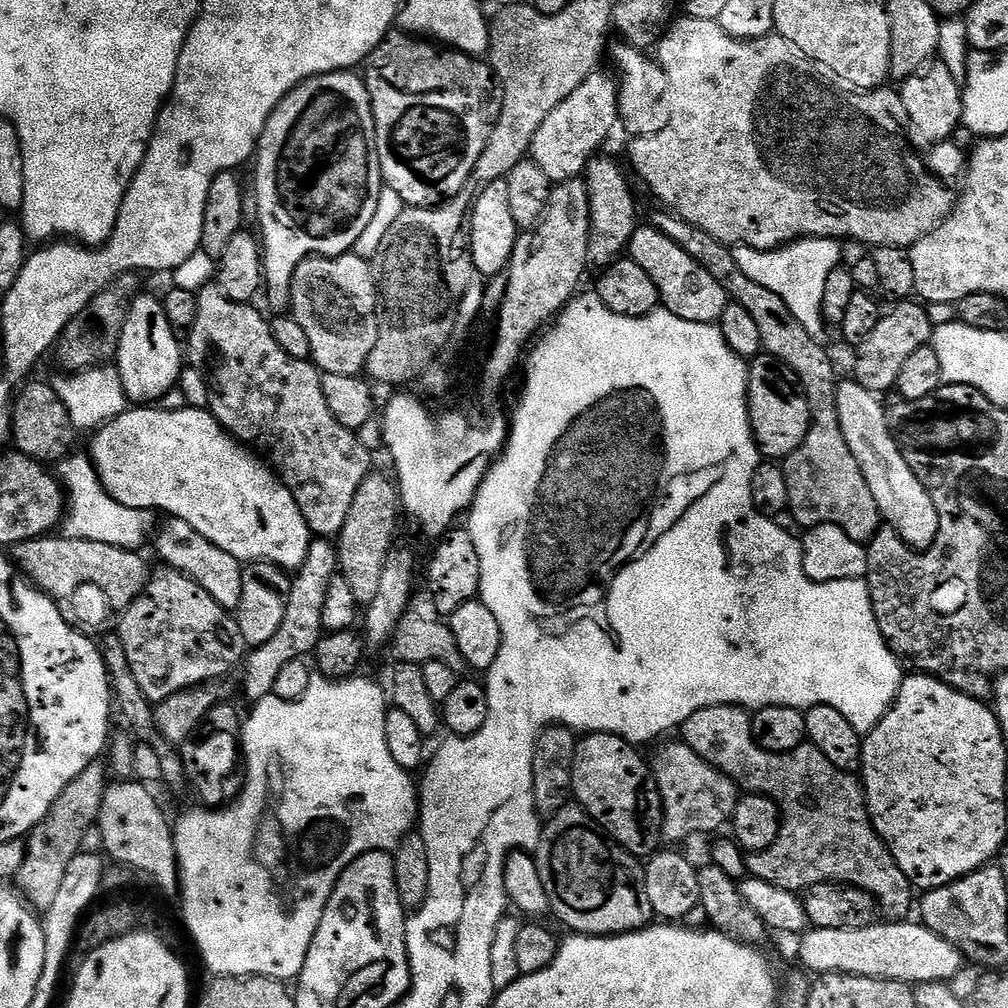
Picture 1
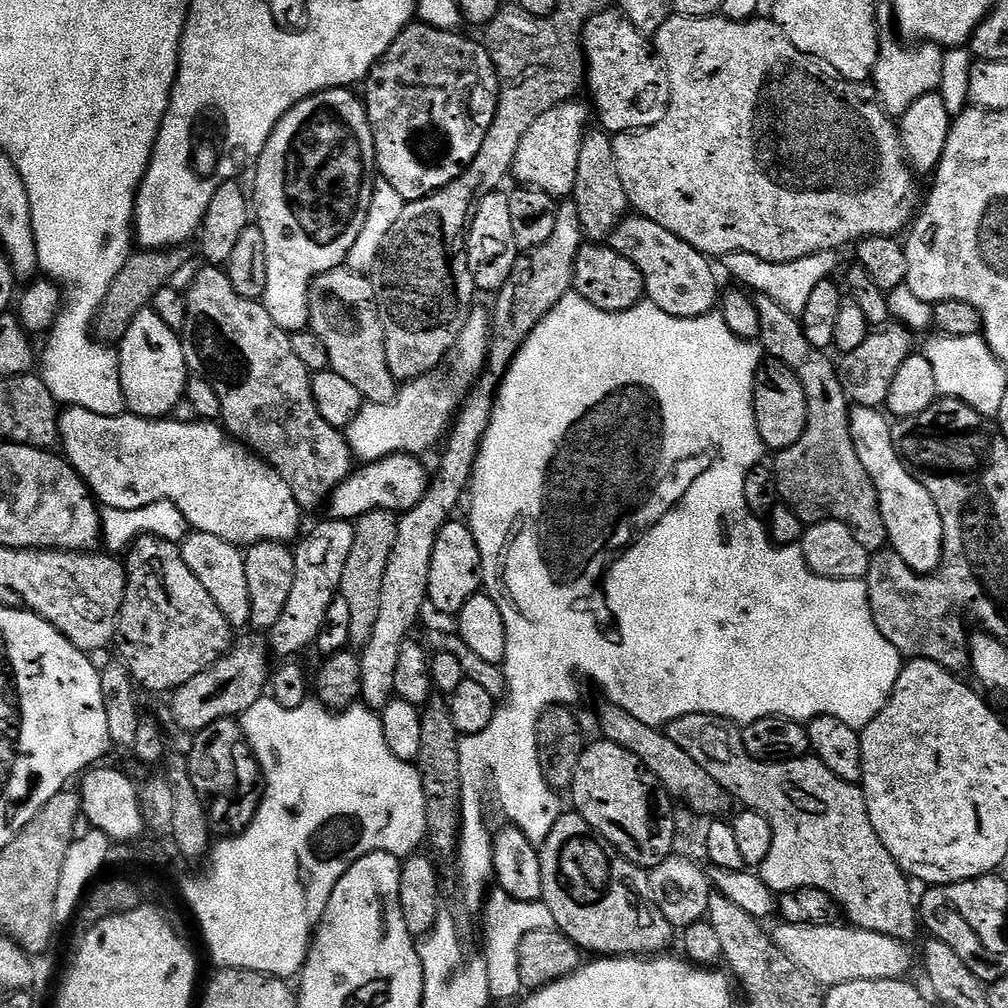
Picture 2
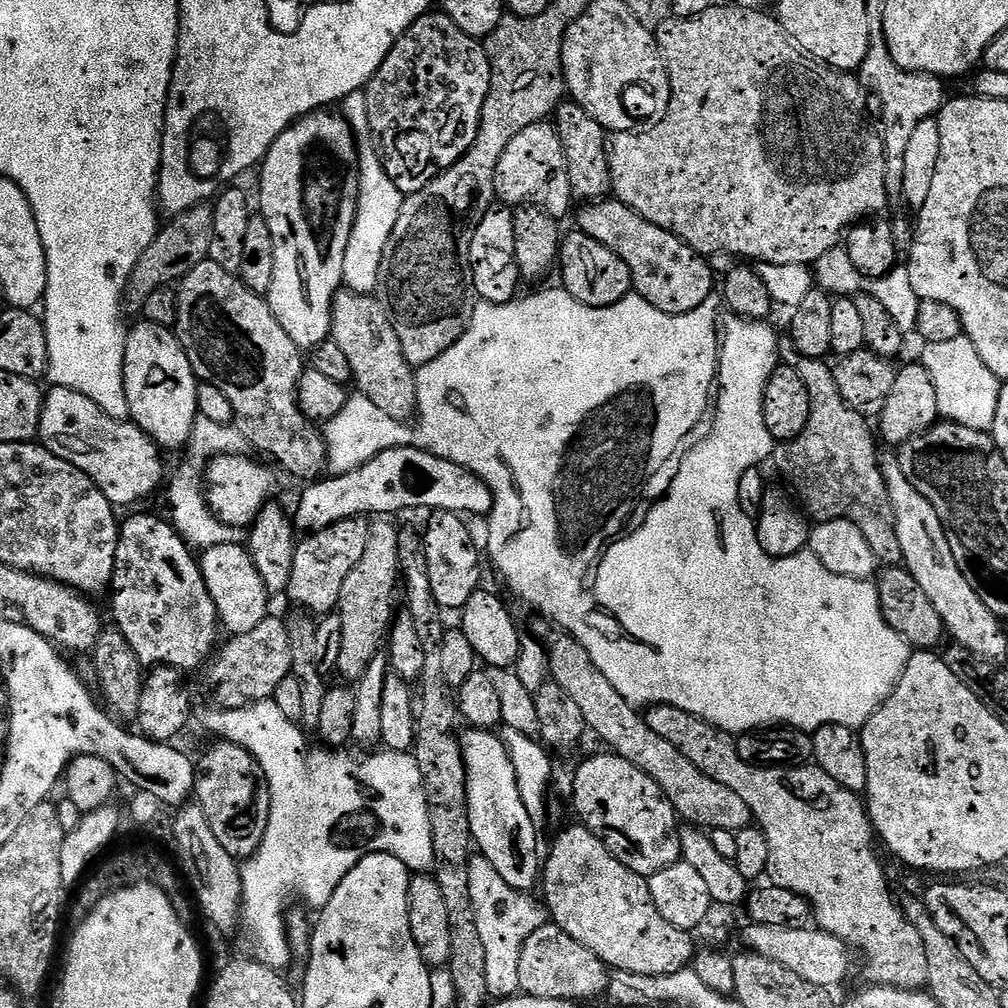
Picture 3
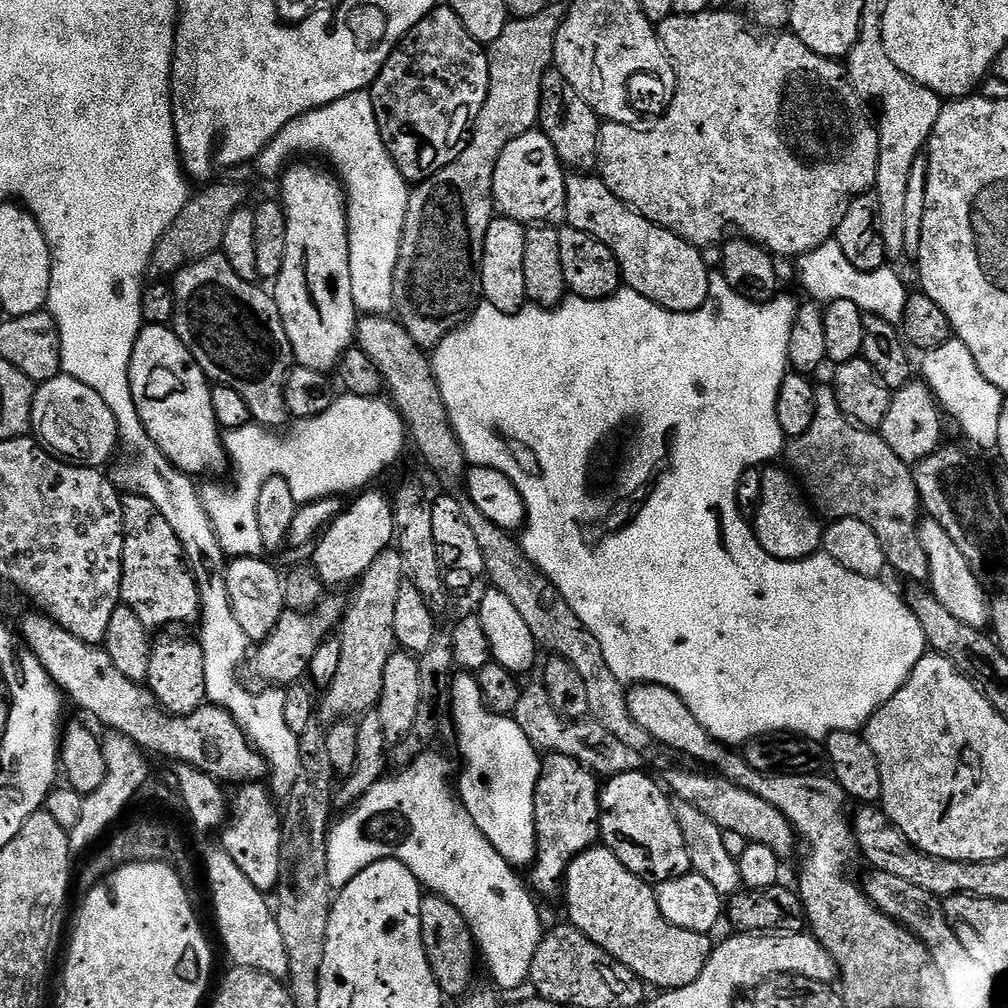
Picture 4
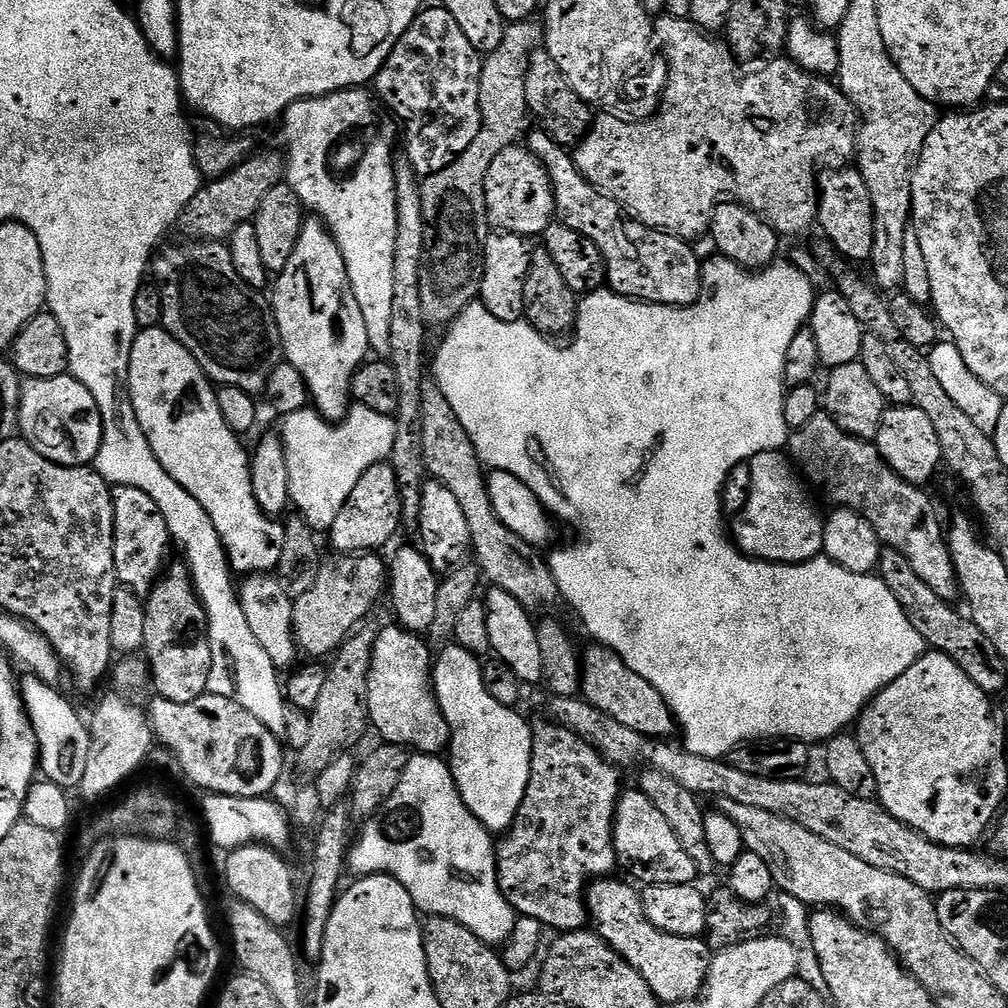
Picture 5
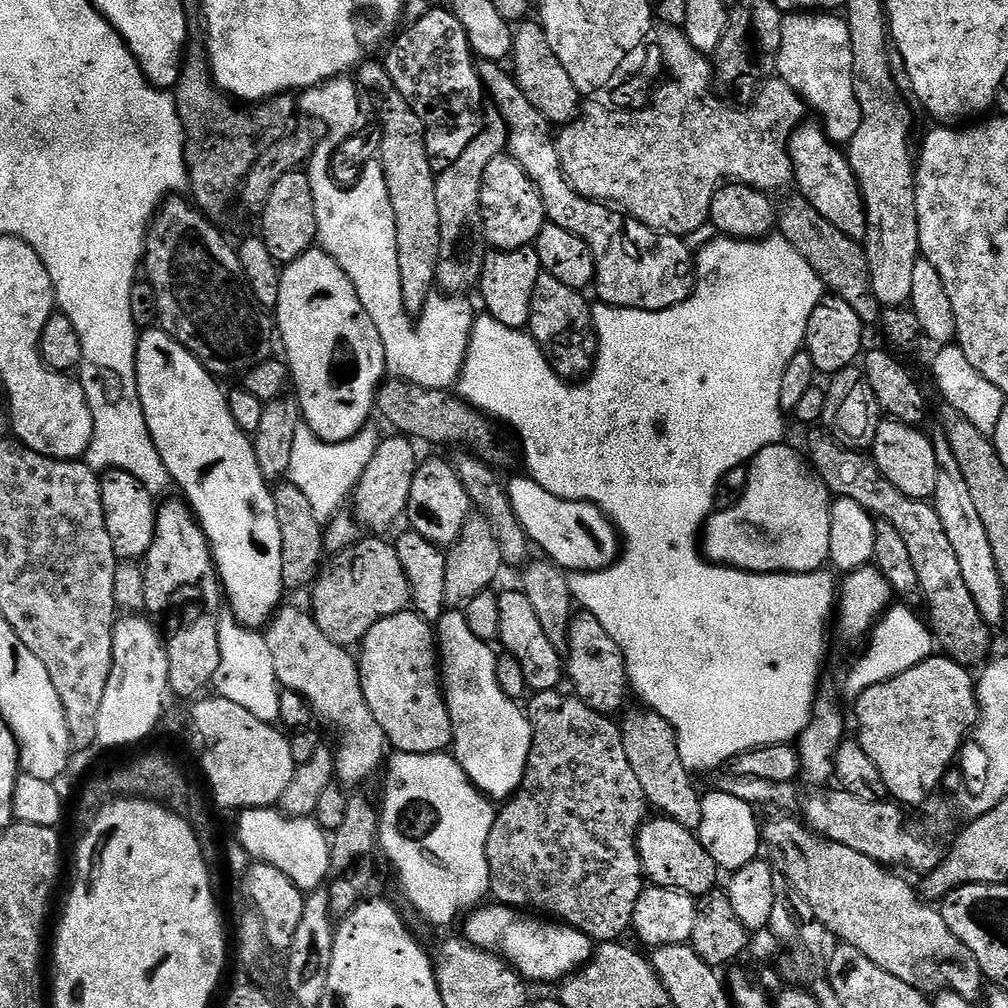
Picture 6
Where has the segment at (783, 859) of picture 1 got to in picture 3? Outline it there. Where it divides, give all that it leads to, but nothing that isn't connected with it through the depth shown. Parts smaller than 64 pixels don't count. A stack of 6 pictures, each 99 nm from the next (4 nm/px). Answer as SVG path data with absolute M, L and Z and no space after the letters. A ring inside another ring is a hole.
M657 704L649 707L646 712L646 719L650 730L654 730L654 734L666 738L666 742L674 742L674 746L678 746L678 750L682 750L682 754L686 754L686 758L690 758L690 762L694 762L694 766L698 766L698 770L702 770L702 774L714 778L714 782L722 782L722 786L730 786L730 790L734 790L734 794L738 794L738 798L742 798L742 802L746 802L746 806L750 806L753 821L763 832L766 842L770 846L770 862L768 863L766 876L767 879L772 879L769 880L771 887L794 890L794 894L802 894L802 898L806 898L812 904L812 915L820 931L834 934L834 938L846 942L849 948L857 953L864 952L865 958L868 959L868 965L864 968L864 976L868 979L867 983L869 985L881 988L901 988L911 992L927 989L930 962L928 961L928 951L922 942L922 934L918 934L918 930L910 922L910 918L906 918L901 901L892 897L892 888L888 885L888 876L884 873L884 864L880 861L879 854L876 853L878 837L873 829L872 820L868 817L865 801L857 793L838 786L838 782L834 782L834 778L830 778L830 774L826 774L821 768L815 766L805 766L803 768L759 768L758 766L750 766L746 762L742 762L742 758L738 758L736 736L733 733L715 728L713 724L707 724L705 720L691 716L686 710L678 710L678 706Z

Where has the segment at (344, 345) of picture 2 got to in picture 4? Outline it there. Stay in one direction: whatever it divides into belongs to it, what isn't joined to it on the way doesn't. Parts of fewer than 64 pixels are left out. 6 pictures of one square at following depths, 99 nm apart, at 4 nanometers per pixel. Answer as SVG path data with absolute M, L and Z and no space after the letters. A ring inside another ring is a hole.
M364 316L356 325L355 343L364 352L369 362L377 368L383 387L388 388L390 403L396 409L403 427L406 429L407 439L420 451L422 459L428 463L428 468L444 484L457 484L463 481L466 475L466 461L464 451L456 440L456 433L452 430L452 424L448 421L448 412L440 397L440 391L436 385L436 379L432 374L432 362L426 355L425 349L419 348L406 334L406 330L395 319L383 316Z

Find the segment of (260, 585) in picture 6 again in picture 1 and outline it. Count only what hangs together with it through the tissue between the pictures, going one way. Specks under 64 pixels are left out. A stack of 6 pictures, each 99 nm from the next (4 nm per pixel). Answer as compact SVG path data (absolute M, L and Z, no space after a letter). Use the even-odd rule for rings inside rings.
M140 294L131 301L124 317L124 324L121 326L116 344L116 361L114 367L120 373L120 381L124 387L125 394L129 401L136 406L152 406L160 400L168 391L177 387L182 371L182 344L178 342L177 333L173 332L170 322L164 313L164 305L161 297L144 296Z

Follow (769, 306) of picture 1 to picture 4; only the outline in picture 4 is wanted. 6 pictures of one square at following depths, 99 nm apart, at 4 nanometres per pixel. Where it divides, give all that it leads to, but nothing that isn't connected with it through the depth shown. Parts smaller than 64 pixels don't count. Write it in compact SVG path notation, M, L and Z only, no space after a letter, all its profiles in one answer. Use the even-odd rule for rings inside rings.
M817 387L814 422L810 422L810 430L806 430L806 434L793 436L787 441L787 456L787 467L791 475L798 481L811 507L821 517L828 516L829 521L849 519L866 522L866 526L874 530L878 542L882 542L885 561L891 567L893 564L902 575L909 576L912 582L927 581L928 559L918 535L918 517L921 515L922 505L912 477L913 469L906 462L902 462L902 458L898 458L898 454L894 454L890 446L886 446L879 431L861 428L860 425L852 423L848 415L836 404L836 393L831 387Z

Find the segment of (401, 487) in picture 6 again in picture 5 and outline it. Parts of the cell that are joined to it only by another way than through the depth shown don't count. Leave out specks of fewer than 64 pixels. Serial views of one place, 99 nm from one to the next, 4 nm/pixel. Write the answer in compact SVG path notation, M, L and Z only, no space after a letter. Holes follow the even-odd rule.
M381 462L370 466L362 478L358 478L358 486L354 486L354 494L346 502L346 506L334 518L330 529L332 544L340 554L357 552L376 552L383 544L388 544L402 528L398 480L391 464Z

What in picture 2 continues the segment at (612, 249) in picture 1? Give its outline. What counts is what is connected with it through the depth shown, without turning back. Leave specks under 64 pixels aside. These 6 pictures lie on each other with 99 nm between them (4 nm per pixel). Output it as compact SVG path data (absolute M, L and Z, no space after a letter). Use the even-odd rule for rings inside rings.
M603 130L585 131L578 150L578 178L570 199L578 206L578 218L584 227L585 237L592 242L604 242L611 237L620 221L629 215L630 205L626 186L618 174L618 158L614 158L612 136Z

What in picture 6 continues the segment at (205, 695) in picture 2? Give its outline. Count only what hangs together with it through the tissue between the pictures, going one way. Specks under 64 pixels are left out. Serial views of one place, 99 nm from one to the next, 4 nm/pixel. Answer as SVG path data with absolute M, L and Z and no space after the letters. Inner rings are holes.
M376 534L367 538L369 540L357 539L349 548L342 548L335 553L323 565L320 575L316 577L316 582L310 589L312 595L310 611L316 619L318 630L322 630L322 634L326 634L330 642L340 644L346 649L351 649L352 644L359 645L370 630L370 626L374 626L374 622L390 618L390 614L405 611L412 603L412 587L406 578L406 570L402 570L402 562L398 559L395 543L391 539L380 540L384 538Z

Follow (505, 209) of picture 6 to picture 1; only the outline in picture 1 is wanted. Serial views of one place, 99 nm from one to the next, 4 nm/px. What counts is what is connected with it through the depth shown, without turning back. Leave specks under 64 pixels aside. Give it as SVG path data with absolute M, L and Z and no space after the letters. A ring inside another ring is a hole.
M597 70L588 75L586 82L570 94L550 114L546 114L546 122L538 126L532 139L530 159L553 182L575 180L585 175L588 164L597 155L596 152L604 144L604 139L615 130L620 120L620 94L618 84L611 75L603 76Z

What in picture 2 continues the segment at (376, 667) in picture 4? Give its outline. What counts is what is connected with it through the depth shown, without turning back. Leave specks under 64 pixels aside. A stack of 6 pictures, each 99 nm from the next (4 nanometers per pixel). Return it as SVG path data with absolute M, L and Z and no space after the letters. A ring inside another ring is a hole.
M374 510L355 521L354 546L350 549L350 558L346 558L346 570L342 570L339 590L339 595L344 596L346 603L350 605L350 641L353 645L362 646L370 642L370 634L374 634L374 622L378 619L378 602L382 602L382 577L386 575L386 562L390 562L390 550L394 550L394 538L398 538L397 519L397 513Z

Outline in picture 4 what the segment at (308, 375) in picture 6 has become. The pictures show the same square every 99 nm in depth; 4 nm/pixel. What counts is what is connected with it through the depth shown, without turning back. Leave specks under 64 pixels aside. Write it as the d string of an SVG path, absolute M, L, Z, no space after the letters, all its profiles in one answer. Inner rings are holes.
M312 162L293 163L278 180L278 200L284 209L286 220L286 254L280 275L274 281L274 299L295 363L299 367L328 374L337 367L341 356L353 347L358 313L350 290L348 210L344 189L339 179L327 167L319 168L316 164L308 163Z

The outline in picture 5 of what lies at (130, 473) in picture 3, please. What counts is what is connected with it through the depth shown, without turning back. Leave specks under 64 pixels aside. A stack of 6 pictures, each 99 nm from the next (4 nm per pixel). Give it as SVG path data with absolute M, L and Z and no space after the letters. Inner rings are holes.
M70 374L23 381L19 431L23 439L42 454L42 458L50 458L50 462L71 468L91 465L104 437L102 414L98 410L98 402L94 402L94 394L90 394L90 390Z

